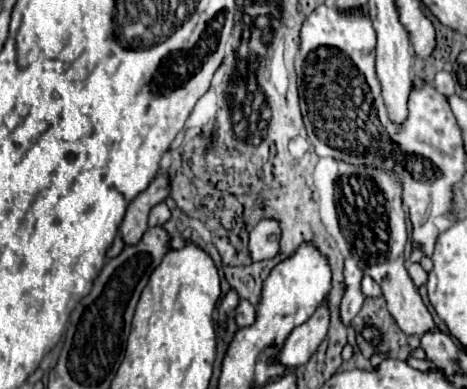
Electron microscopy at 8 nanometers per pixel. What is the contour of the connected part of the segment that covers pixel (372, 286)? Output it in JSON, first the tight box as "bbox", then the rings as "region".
{"bbox":[362,275,382,297],"region":[[[368,275],[362,281],[362,289],[364,289],[364,295],[366,297],[378,297],[378,295],[382,295],[380,285],[376,281],[372,281],[372,277],[368,277]]]}

